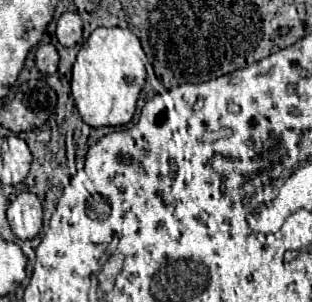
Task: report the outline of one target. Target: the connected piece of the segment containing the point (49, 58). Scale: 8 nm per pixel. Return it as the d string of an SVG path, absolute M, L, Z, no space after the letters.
M43 44L43 46L37 48L35 64L43 74L55 74L57 72L57 62L59 62L59 54L57 54L53 44Z

